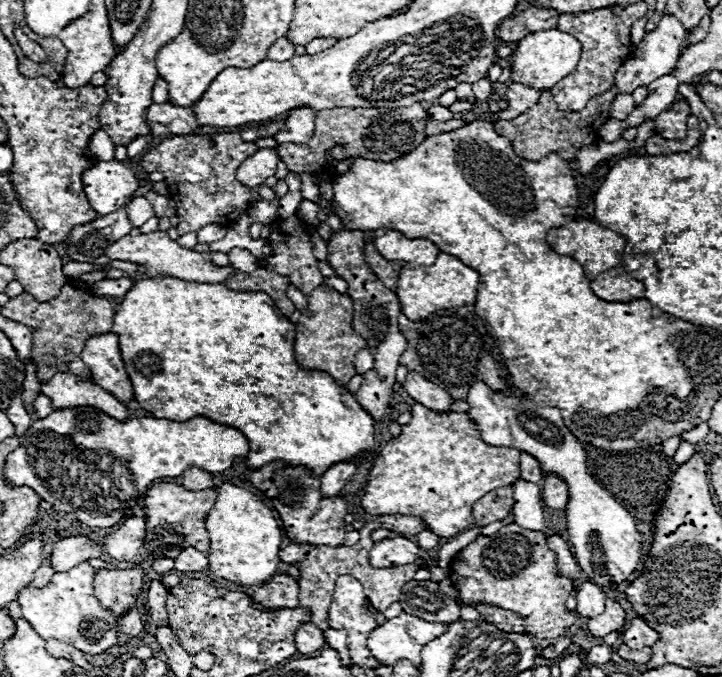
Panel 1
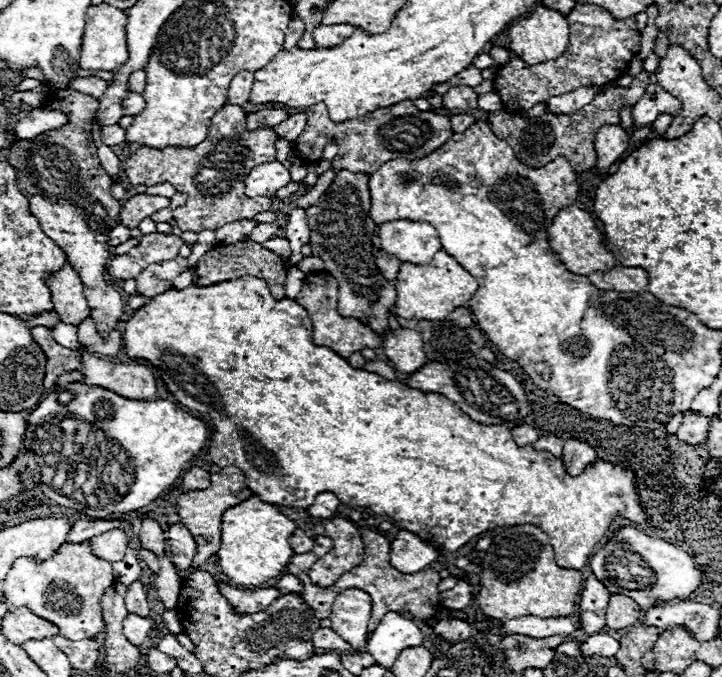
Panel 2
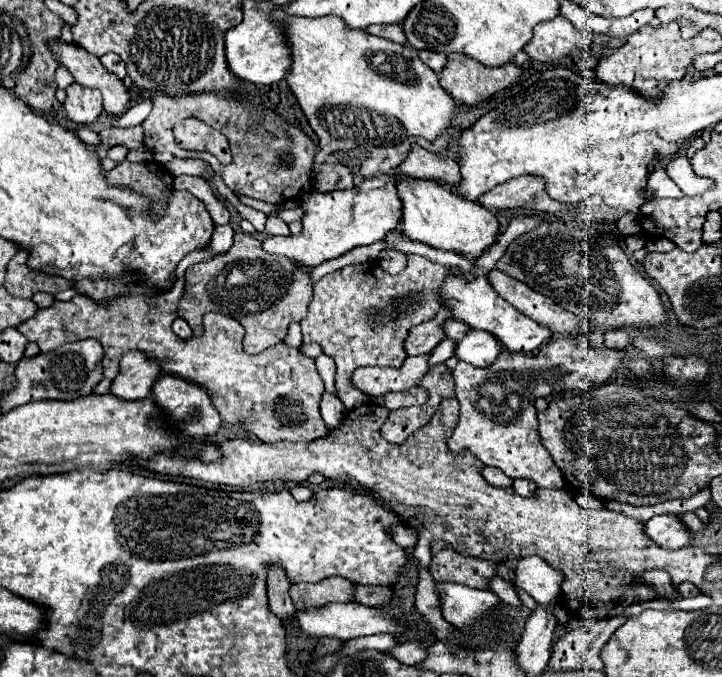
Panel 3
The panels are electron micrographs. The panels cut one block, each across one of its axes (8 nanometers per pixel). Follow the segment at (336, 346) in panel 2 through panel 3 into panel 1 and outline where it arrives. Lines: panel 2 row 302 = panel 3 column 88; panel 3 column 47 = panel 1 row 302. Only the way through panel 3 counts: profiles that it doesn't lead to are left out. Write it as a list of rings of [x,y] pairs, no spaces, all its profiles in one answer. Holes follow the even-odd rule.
[[[330,286],[316,288],[310,296],[306,296],[308,308],[302,312],[300,322],[296,324],[296,340],[294,340],[294,358],[304,370],[322,370],[328,372],[336,384],[346,386],[354,370],[356,352],[366,348],[366,340],[358,336],[352,328],[352,300],[348,294],[340,294]]]

